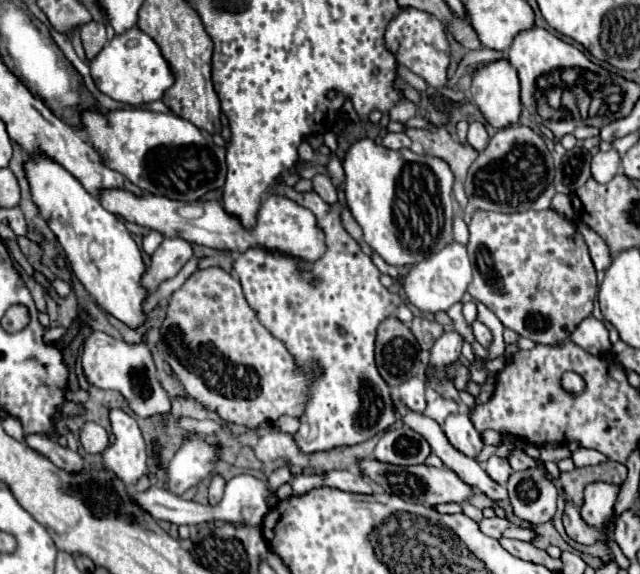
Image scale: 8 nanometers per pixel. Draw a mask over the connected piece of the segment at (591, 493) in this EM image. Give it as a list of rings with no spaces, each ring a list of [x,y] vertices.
[[[602,481],[590,483],[584,489],[584,503],[580,507],[580,517],[586,525],[614,533],[614,505],[618,501],[620,485],[608,485]]]

